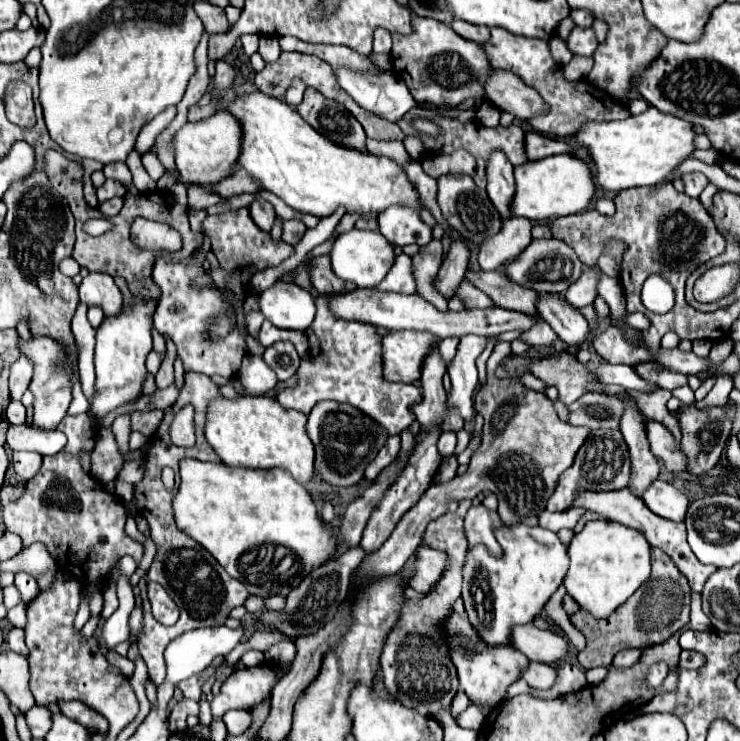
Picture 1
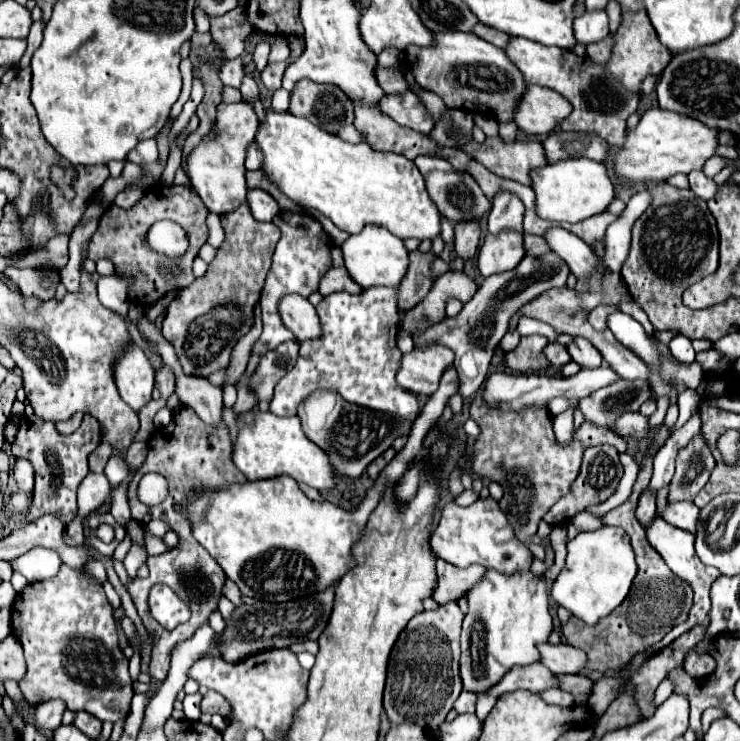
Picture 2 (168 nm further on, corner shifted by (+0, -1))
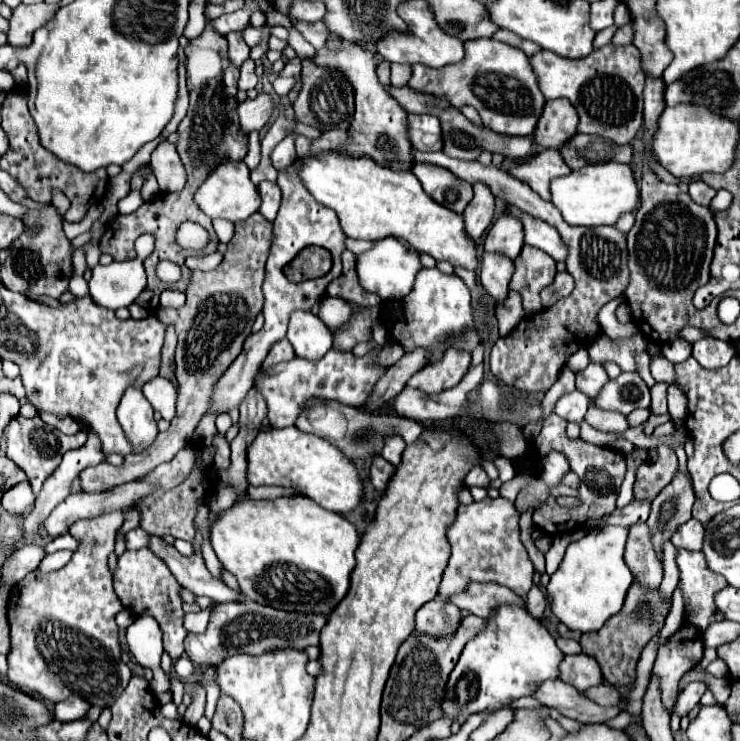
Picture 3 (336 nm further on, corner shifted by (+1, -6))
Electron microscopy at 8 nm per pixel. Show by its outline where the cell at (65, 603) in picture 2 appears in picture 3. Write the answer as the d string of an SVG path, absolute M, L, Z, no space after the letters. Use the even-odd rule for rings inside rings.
M112 512L106 516L78 520L70 526L72 538L78 540L78 548L72 560L54 572L42 574L40 570L30 572L14 586L8 602L8 622L10 622L10 654L8 654L8 680L20 690L42 694L48 702L66 700L70 694L86 698L94 706L110 708L114 700L124 692L130 682L130 668L120 660L118 626L114 622L116 614L124 608L120 598L114 594L112 572L108 568L108 554L114 550L114 538L122 526L122 512Z

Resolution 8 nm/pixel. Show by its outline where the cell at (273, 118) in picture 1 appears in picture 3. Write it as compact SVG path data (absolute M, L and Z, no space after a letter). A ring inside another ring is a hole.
M330 150L308 154L298 160L302 162L302 182L320 204L338 214L340 226L348 238L376 242L394 236L434 260L448 260L454 268L478 268L476 244L464 230L464 216L436 204L422 190L420 180L412 172L394 172L380 164L372 164L372 160L346 158Z

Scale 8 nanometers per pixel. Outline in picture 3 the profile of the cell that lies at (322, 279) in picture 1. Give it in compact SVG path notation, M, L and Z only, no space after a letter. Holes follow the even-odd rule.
M346 250L342 254L342 264L344 264L342 274L328 284L326 294L336 296L336 298L346 298L346 300L352 300L362 306L380 304L380 298L376 294L370 294L360 286L360 280L356 274L356 256L350 250Z

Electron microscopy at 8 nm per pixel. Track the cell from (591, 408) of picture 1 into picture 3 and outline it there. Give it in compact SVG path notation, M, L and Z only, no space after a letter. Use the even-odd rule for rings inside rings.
M622 372L616 380L610 380L598 398L594 400L598 408L616 410L628 416L636 408L650 406L650 388L638 376L638 372Z

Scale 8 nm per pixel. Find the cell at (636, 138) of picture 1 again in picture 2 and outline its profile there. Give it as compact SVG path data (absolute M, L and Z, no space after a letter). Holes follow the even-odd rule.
M649 109L641 121L637 123L635 129L627 129L625 131L625 143L623 147L613 147L611 155L613 155L613 171L619 179L627 179L631 183L663 183L669 177L677 175L677 173L691 173L695 169L701 169L705 165L705 161L709 157L715 155L715 147L717 147L717 131L715 129L707 129L703 123L679 115L675 111L665 111L665 109Z

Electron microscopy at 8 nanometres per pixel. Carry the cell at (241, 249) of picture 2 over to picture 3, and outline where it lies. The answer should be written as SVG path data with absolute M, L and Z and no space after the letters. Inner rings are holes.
M260 212L252 214L244 222L238 222L236 234L228 242L228 250L224 254L222 264L210 272L192 270L190 282L186 286L186 304L182 308L158 308L156 312L158 320L174 324L178 334L176 416L172 418L170 428L158 434L150 452L144 452L142 456L128 454L124 456L122 466L110 466L108 462L102 462L94 468L86 468L80 476L82 492L106 492L114 486L140 480L148 472L152 472L158 464L170 462L176 456L176 452L190 442L194 428L208 410L210 392L214 384L242 352L242 344L252 332L254 318L264 306L262 282L270 240L272 240L272 224Z

